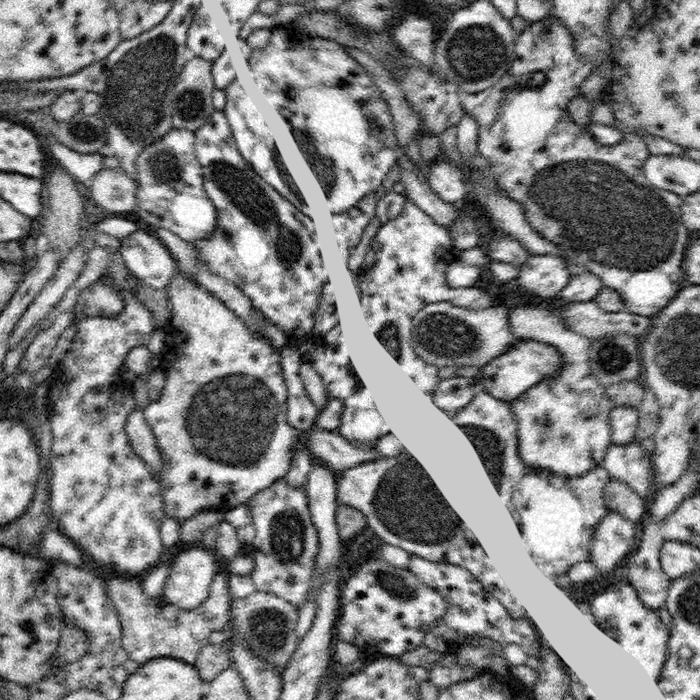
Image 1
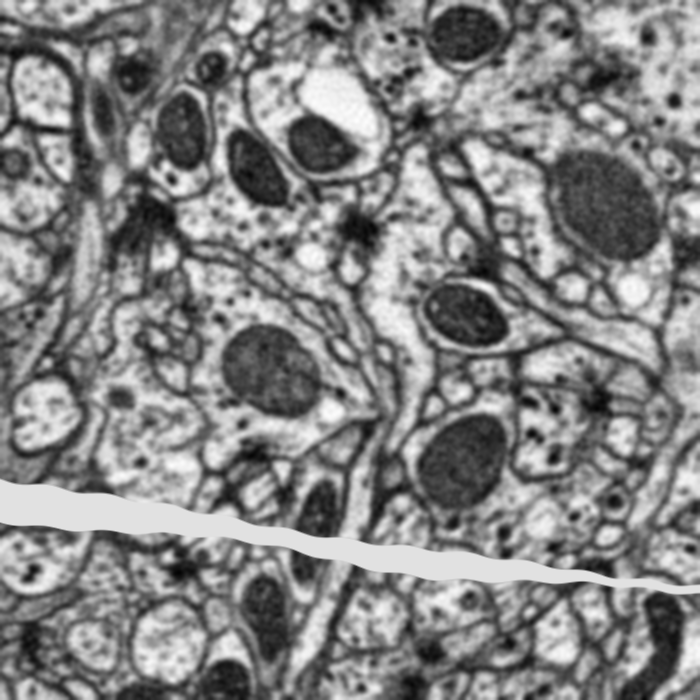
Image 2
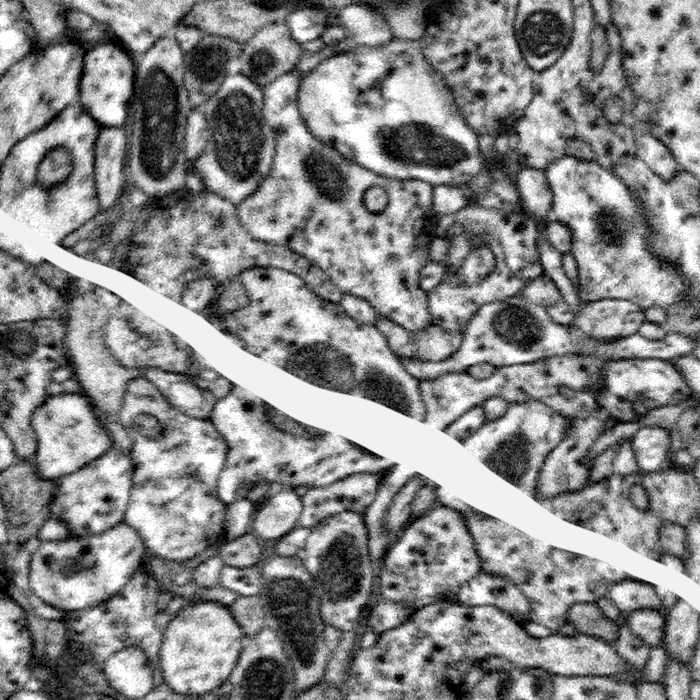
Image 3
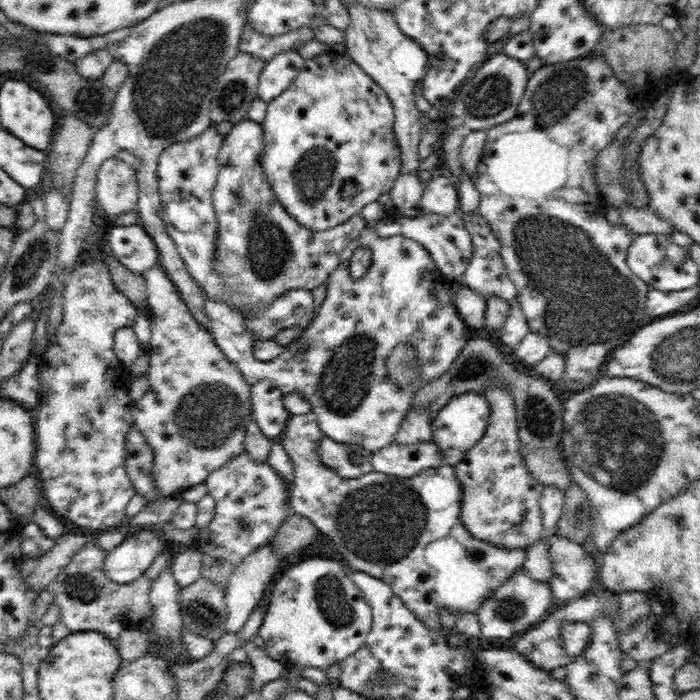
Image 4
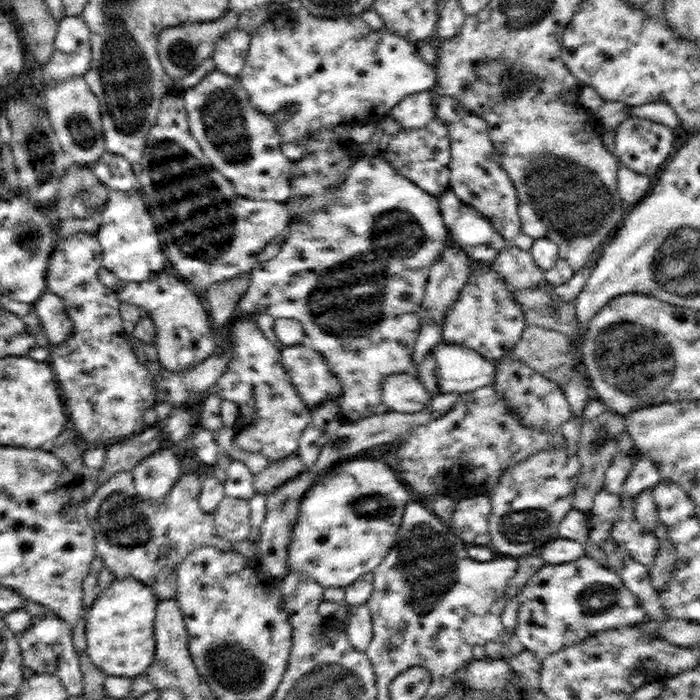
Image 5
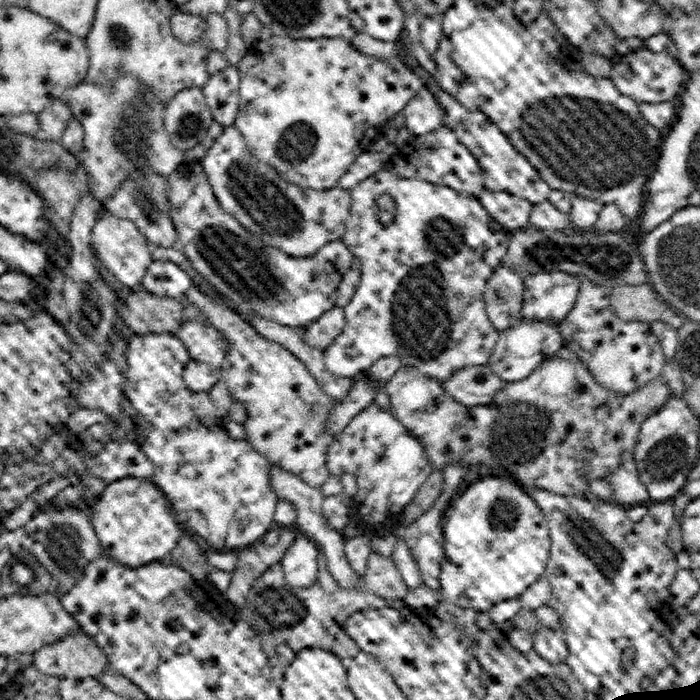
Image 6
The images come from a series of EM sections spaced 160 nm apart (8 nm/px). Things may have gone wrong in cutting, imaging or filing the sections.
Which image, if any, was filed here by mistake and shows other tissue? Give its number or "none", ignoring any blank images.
none

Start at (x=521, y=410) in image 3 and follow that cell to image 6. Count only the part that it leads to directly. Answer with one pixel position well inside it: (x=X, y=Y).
(x=538, y=427)

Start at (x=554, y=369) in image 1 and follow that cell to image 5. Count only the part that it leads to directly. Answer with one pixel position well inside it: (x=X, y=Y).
(x=488, y=318)

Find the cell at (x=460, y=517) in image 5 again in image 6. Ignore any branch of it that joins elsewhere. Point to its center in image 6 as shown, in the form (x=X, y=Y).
(x=629, y=488)

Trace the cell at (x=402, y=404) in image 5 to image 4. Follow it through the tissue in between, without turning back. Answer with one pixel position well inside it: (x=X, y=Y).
(x=350, y=461)

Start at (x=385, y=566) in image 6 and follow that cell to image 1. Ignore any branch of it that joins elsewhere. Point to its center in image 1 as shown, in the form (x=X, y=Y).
(x=268, y=621)

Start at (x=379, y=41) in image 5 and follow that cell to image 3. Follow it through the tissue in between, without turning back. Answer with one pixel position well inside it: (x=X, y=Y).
(x=381, y=106)

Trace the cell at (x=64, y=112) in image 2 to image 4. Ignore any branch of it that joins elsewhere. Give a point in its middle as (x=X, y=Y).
(x=23, y=112)

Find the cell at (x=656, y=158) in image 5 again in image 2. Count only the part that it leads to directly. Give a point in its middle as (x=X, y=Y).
(x=665, y=160)

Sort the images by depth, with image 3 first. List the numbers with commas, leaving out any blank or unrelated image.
3, 2, 1, 4, 6, 5

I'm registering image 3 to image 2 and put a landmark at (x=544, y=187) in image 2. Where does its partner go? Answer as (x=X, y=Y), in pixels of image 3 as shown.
(x=605, y=208)

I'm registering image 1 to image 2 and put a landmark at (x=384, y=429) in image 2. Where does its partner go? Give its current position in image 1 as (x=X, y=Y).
(x=337, y=477)

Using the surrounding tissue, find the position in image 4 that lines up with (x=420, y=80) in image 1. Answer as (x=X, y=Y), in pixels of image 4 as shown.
(x=428, y=118)

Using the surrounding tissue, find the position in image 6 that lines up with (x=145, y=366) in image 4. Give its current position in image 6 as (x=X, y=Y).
(x=229, y=390)

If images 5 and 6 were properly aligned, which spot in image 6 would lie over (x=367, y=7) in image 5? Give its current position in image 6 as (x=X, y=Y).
(x=337, y=18)

